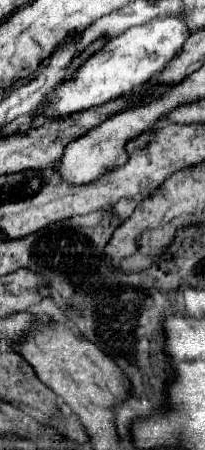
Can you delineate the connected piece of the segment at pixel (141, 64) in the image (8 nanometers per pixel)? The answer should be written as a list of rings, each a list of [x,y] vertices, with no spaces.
[[[159,17],[159,19],[153,19],[145,25],[137,25],[137,27],[131,27],[127,29],[125,33],[113,37],[101,51],[97,51],[95,55],[91,55],[81,67],[79,71],[73,75],[71,81],[63,83],[54,88],[51,92],[44,96],[45,108],[41,115],[33,120],[31,127],[38,127],[49,119],[62,119],[75,111],[83,111],[83,109],[89,109],[89,107],[95,107],[95,105],[103,105],[115,97],[121,97],[125,93],[131,93],[131,89],[135,87],[143,87],[153,75],[159,75],[167,63],[171,63],[183,49],[183,43],[187,41],[189,37],[189,27],[185,23],[185,19],[181,17]]]

